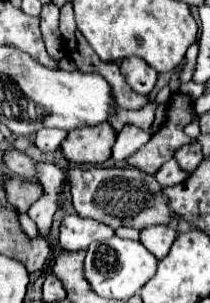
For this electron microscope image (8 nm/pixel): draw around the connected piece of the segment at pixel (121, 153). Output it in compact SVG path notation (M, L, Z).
M126 125L112 147L111 157L115 161L122 161L128 159L134 151L138 151L138 147L142 147L146 141L150 139L150 131L142 131L134 125Z

